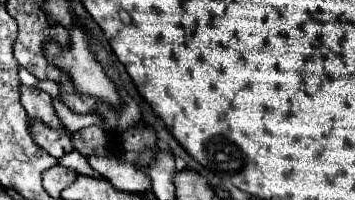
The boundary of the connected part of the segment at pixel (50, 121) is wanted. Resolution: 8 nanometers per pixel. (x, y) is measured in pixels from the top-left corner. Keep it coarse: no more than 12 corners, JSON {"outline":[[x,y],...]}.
{"outline":[[22,86],[20,102],[32,120],[64,128],[46,92]]}

